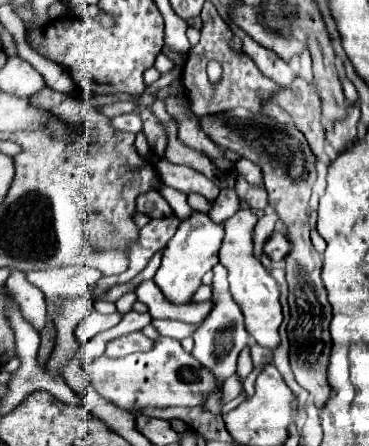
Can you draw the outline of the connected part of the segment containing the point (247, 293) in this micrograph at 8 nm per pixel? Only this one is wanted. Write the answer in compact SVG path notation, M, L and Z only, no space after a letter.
M240 210L232 218L224 222L226 236L222 240L220 248L220 262L228 268L228 280L230 280L230 292L234 302L240 306L244 314L244 324L248 334L264 348L276 348L280 344L278 328L282 324L282 306L280 306L280 290L276 280L270 276L270 272L260 264L260 260L252 252L252 230L258 222L256 214L250 210Z

